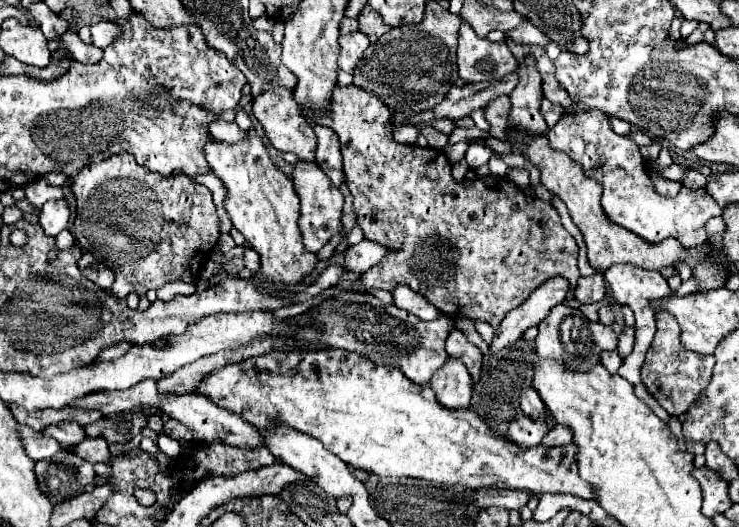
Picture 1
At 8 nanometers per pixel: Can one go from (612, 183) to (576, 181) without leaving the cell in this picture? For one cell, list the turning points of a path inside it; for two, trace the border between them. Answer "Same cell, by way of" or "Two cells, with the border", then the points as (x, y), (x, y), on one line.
Two cells, with the border (568, 155), (575, 163), (582, 167), (587, 177), (594, 179), (599, 185), (602, 185), (600, 202), (604, 211)

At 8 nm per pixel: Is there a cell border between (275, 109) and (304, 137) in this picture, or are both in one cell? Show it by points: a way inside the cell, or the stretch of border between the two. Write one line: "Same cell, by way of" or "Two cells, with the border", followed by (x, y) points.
Same cell, by way of (283, 129)

